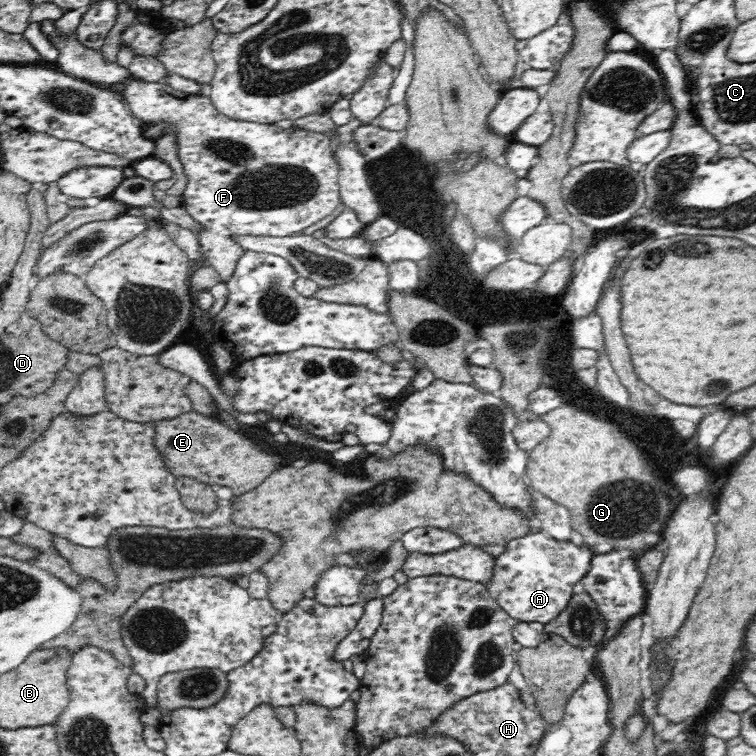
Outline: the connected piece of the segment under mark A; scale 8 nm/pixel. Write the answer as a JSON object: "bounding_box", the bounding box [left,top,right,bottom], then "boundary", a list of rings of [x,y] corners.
{"bounding_box":[486,530,594,624],"boundary":[[[542,530],[510,540],[505,551],[494,558],[494,574],[486,584],[490,595],[514,619],[522,622],[540,622],[546,624],[556,619],[566,608],[574,592],[578,590],[580,580],[590,568],[590,560],[594,552],[588,545],[577,546],[572,541],[560,541],[552,538]]]}

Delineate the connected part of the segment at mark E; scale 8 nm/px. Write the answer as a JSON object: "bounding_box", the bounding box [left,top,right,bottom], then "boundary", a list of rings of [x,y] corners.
{"bounding_box":[154,410,282,507],"boundary":[[[194,410],[180,414],[176,418],[157,421],[154,423],[154,429],[154,445],[160,451],[172,475],[190,477],[212,486],[230,487],[231,507],[236,498],[260,486],[272,471],[282,466],[280,455],[260,450],[262,448],[252,443],[244,433],[236,432],[216,418],[199,414]]]}

